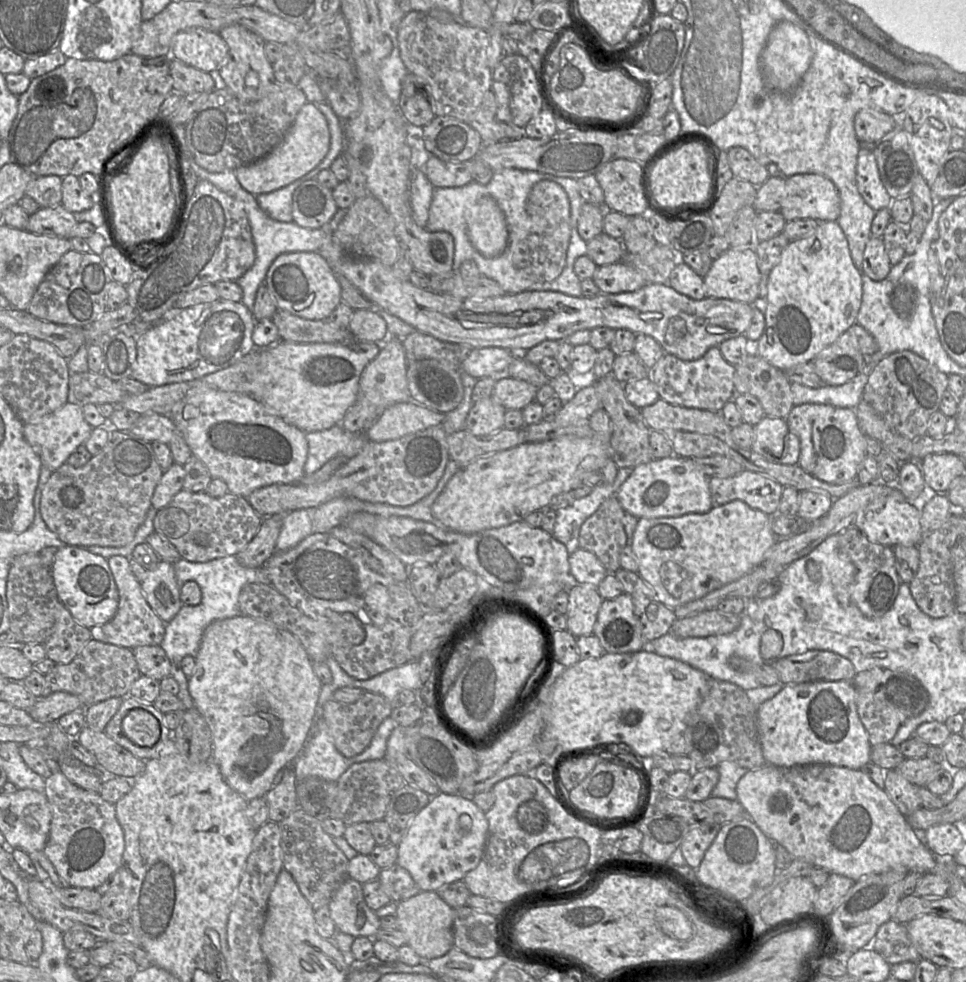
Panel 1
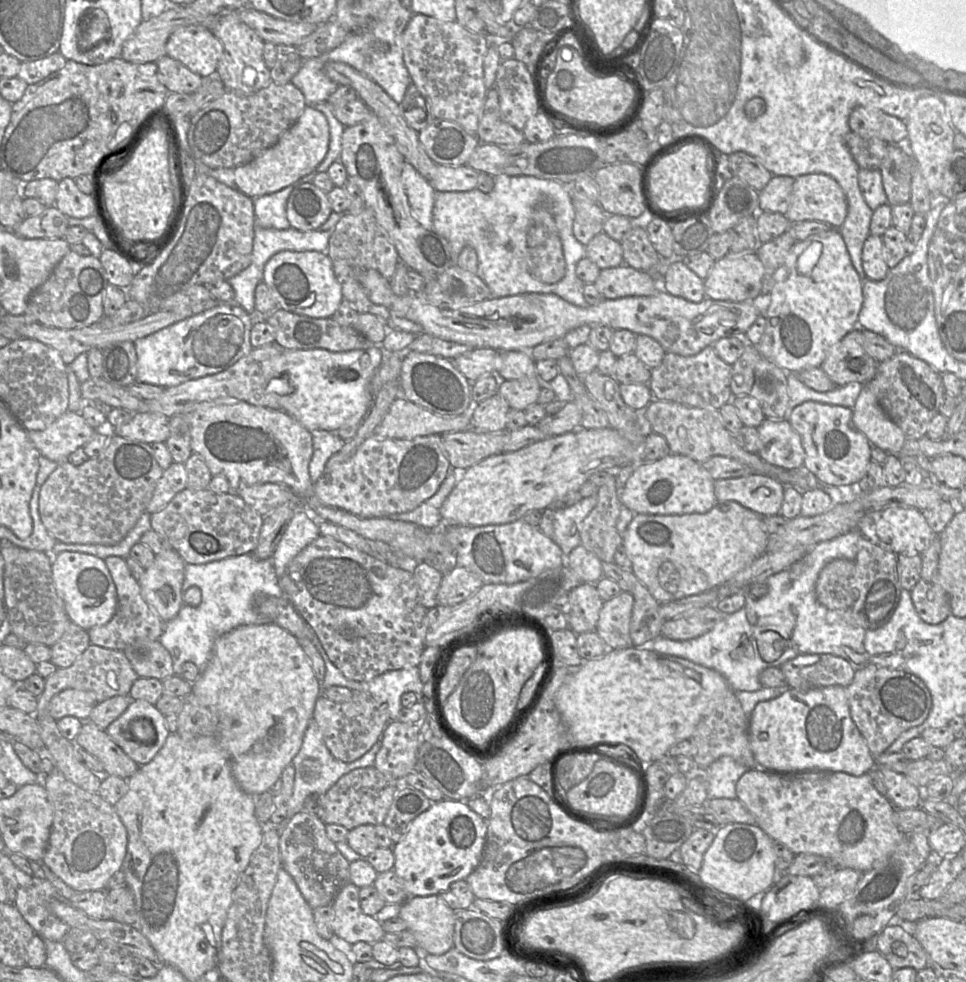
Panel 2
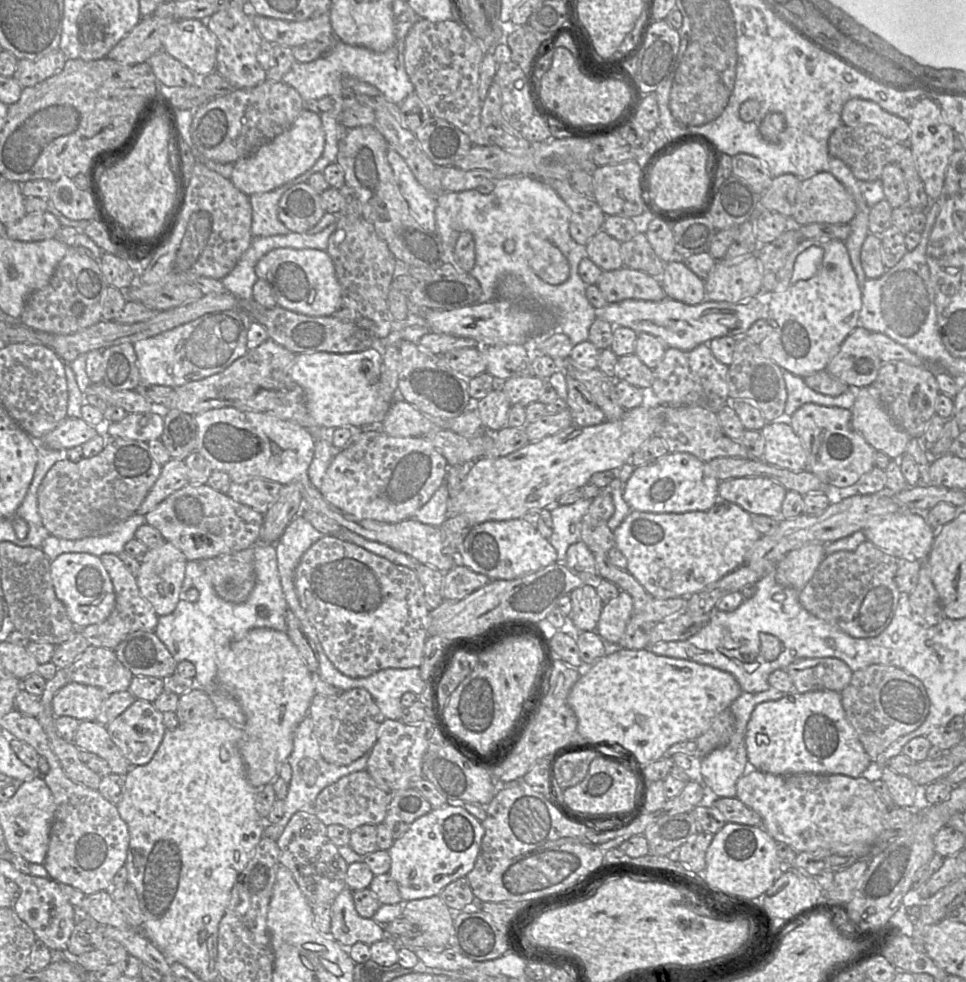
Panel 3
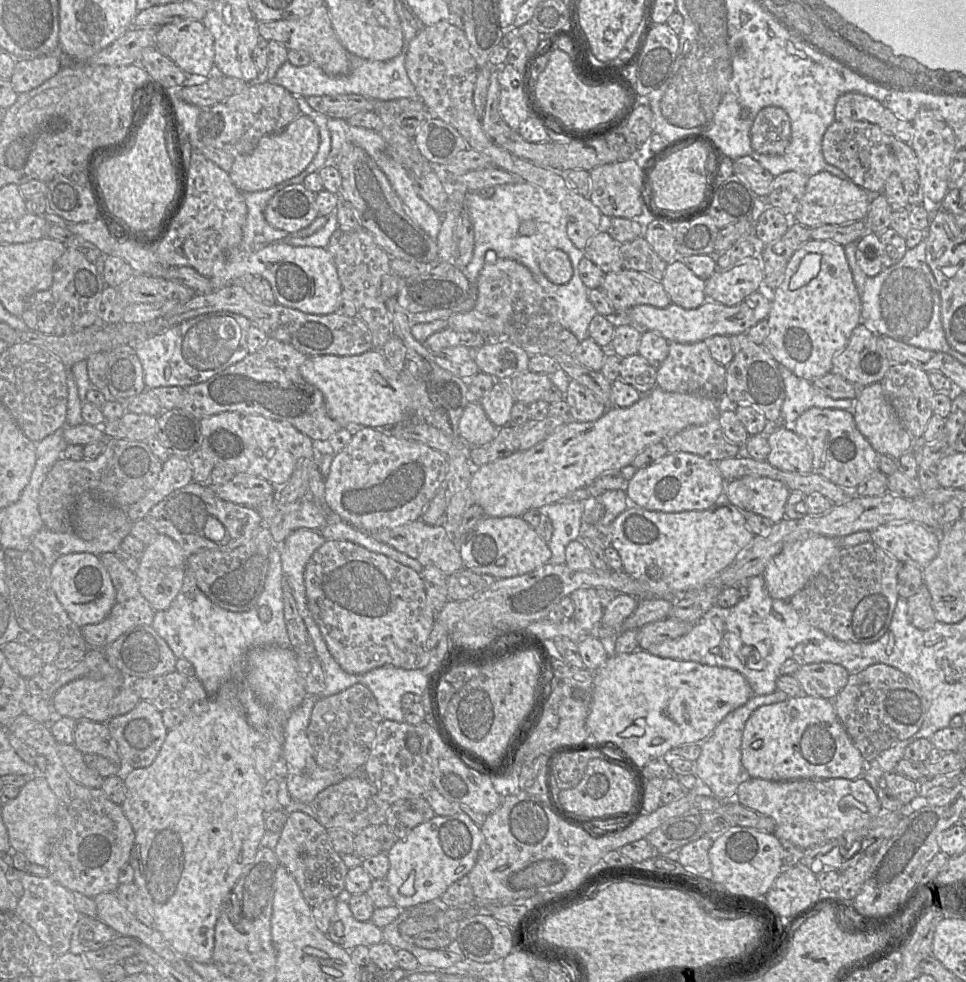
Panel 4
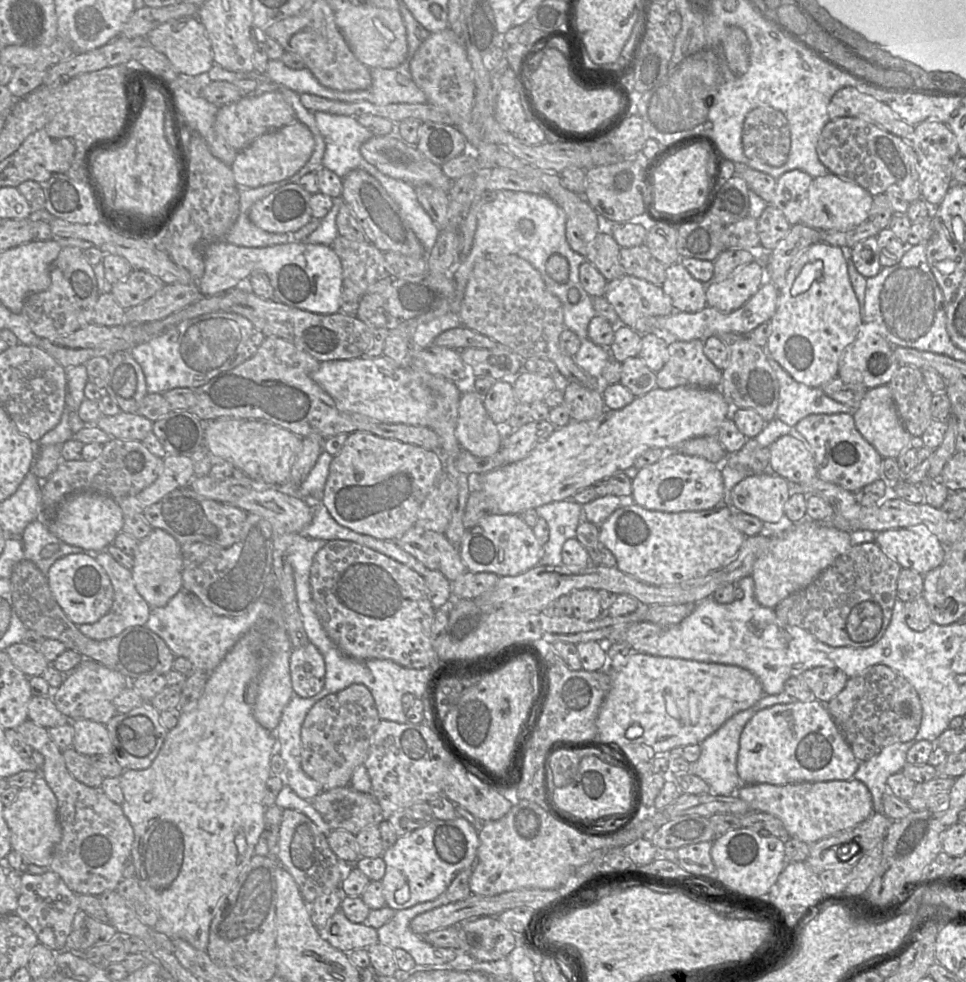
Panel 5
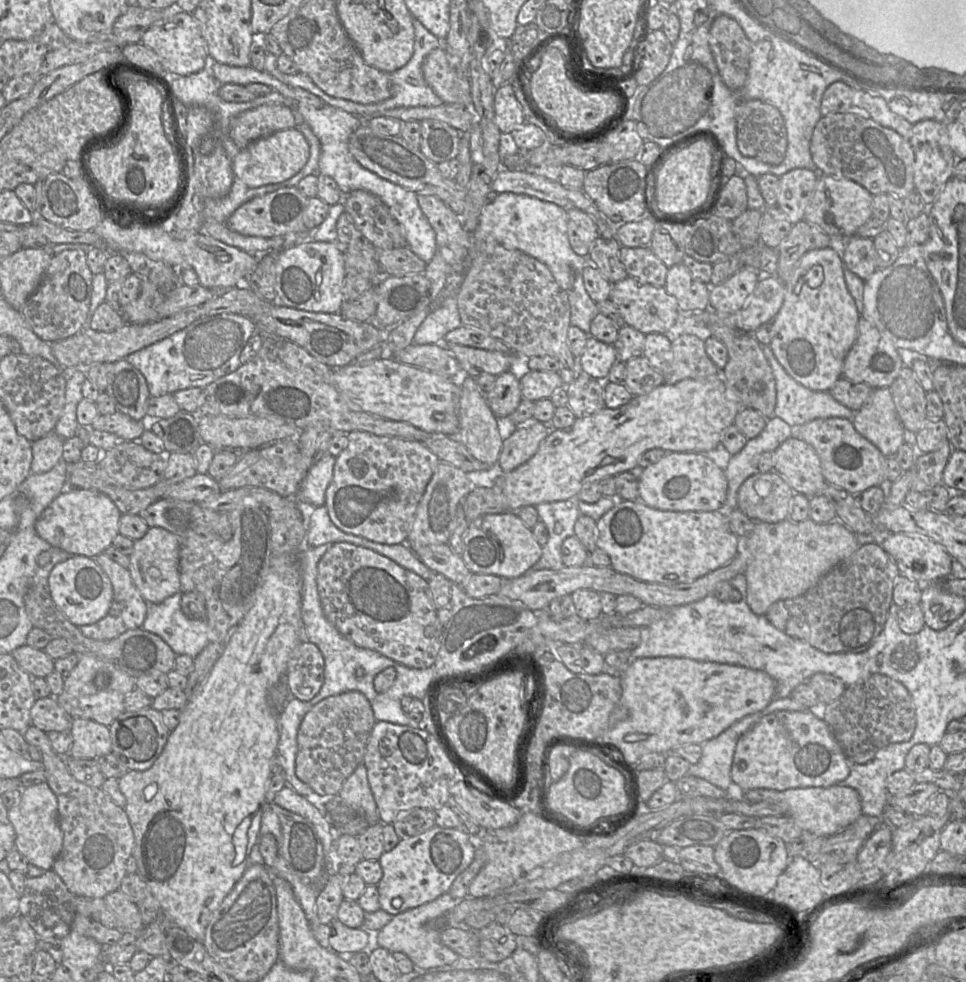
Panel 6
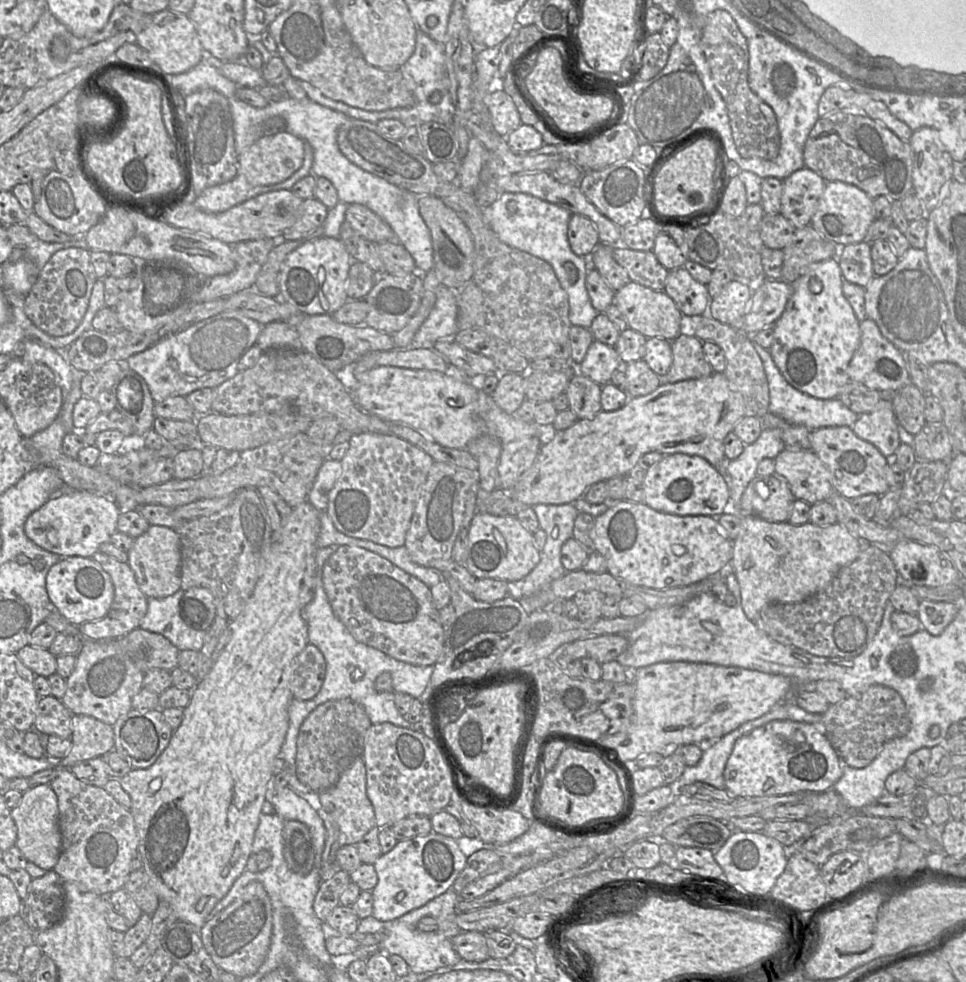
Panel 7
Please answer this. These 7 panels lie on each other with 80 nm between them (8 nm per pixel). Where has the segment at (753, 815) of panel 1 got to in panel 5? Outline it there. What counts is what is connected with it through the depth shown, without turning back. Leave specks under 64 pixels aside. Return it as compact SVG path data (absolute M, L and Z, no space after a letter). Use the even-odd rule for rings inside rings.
M853 778L846 781L803 782L780 786L767 783L741 784L735 795L745 801L752 811L766 812L779 818L791 838L808 844L850 829L868 819L874 812L870 791L864 783Z

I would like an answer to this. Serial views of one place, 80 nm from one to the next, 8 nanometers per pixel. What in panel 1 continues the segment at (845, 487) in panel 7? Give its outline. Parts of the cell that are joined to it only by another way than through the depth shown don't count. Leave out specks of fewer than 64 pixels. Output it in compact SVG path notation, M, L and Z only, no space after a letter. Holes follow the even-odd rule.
M825 404L793 406L785 419L800 442L798 466L808 474L830 484L855 480L866 457L866 435L861 431L855 410Z

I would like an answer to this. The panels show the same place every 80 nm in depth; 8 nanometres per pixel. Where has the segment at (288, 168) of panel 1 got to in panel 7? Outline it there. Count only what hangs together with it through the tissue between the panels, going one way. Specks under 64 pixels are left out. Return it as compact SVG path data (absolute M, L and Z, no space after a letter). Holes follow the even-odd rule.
M285 130L268 132L256 140L246 151L238 155L238 173L245 176L252 185L268 186L281 183L292 176L303 164L303 140Z

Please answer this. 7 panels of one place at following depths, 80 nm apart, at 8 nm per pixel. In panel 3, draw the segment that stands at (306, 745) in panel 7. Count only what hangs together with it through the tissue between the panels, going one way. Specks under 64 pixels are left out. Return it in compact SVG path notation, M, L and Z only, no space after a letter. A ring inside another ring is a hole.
M363 688L344 691L339 696L315 694L309 713L314 723L314 734L322 757L336 765L347 766L368 753L376 743L378 732L385 721L372 695Z

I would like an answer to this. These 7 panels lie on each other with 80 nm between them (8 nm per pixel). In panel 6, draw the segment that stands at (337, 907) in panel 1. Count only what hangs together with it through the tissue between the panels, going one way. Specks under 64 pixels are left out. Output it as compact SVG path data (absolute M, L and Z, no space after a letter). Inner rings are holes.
M337 918L326 925L333 926L336 930L335 935L329 934L328 949L335 953L357 953L369 951L370 948L378 947L377 932L368 932L364 928L349 928L341 923Z

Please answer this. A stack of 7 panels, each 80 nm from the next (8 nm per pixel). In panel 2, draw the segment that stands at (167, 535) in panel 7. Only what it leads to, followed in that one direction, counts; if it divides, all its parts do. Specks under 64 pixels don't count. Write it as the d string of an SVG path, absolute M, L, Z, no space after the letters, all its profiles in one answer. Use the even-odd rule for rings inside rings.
M174 549L161 552L138 581L143 598L163 622L173 619L184 604L185 565Z

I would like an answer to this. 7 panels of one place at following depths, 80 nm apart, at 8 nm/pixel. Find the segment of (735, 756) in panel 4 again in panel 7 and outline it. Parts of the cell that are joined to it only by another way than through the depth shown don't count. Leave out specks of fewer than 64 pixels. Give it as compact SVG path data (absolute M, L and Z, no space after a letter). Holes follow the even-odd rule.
M758 719L747 721L717 741L705 744L701 760L697 765L685 768L682 776L678 779L679 783L685 786L694 782L703 782L724 790L723 772L734 744L742 735L752 731L752 723Z

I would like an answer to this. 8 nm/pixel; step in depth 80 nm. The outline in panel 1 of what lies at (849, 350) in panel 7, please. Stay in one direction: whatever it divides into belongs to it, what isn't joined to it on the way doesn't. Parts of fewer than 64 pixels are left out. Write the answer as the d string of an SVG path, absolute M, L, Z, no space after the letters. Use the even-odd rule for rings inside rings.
M837 221L819 222L808 236L790 241L768 277L765 328L758 341L751 344L751 351L781 371L812 362L820 351L856 323L862 303L862 277L853 263L847 238Z

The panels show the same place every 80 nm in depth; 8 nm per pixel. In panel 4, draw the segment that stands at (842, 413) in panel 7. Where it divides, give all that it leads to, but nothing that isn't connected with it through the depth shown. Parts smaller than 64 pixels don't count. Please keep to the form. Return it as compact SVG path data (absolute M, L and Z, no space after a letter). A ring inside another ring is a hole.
M778 364L778 370L785 386L785 399L781 408L782 424L793 424L811 407L846 409L854 416L855 400L832 399L810 381L796 376L785 366Z

